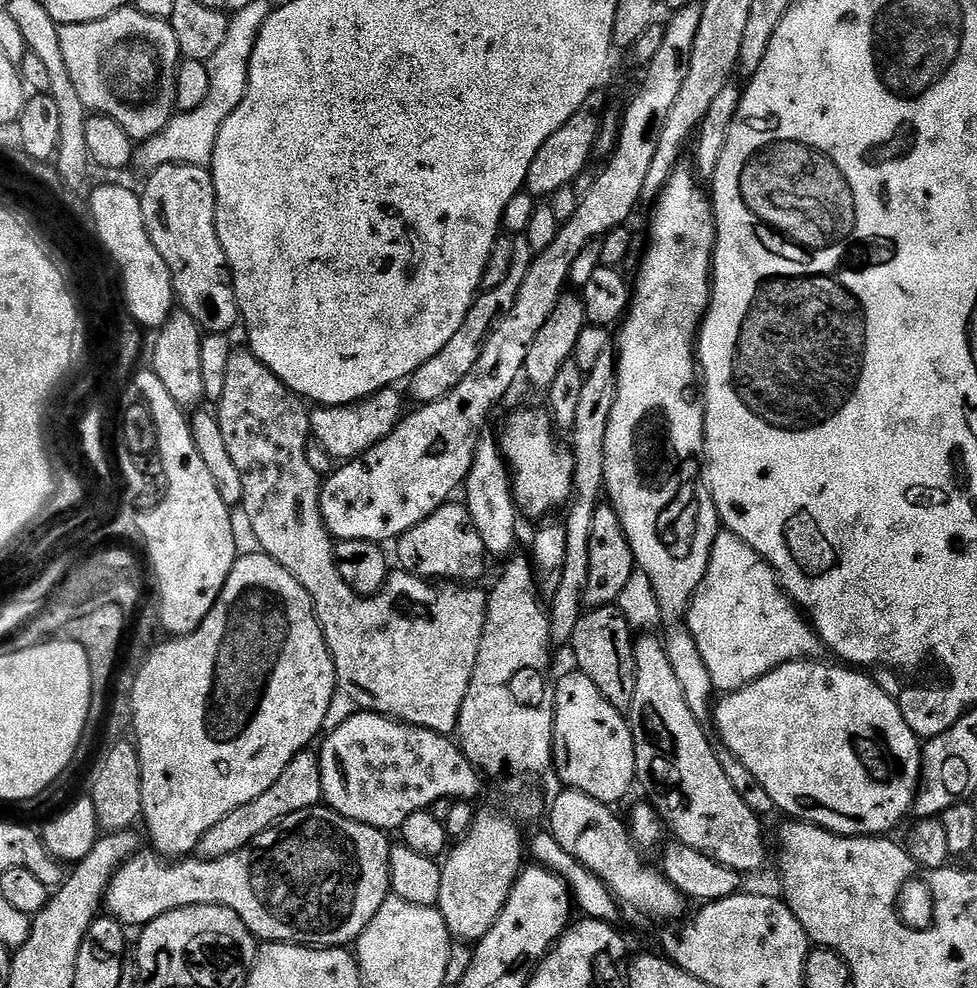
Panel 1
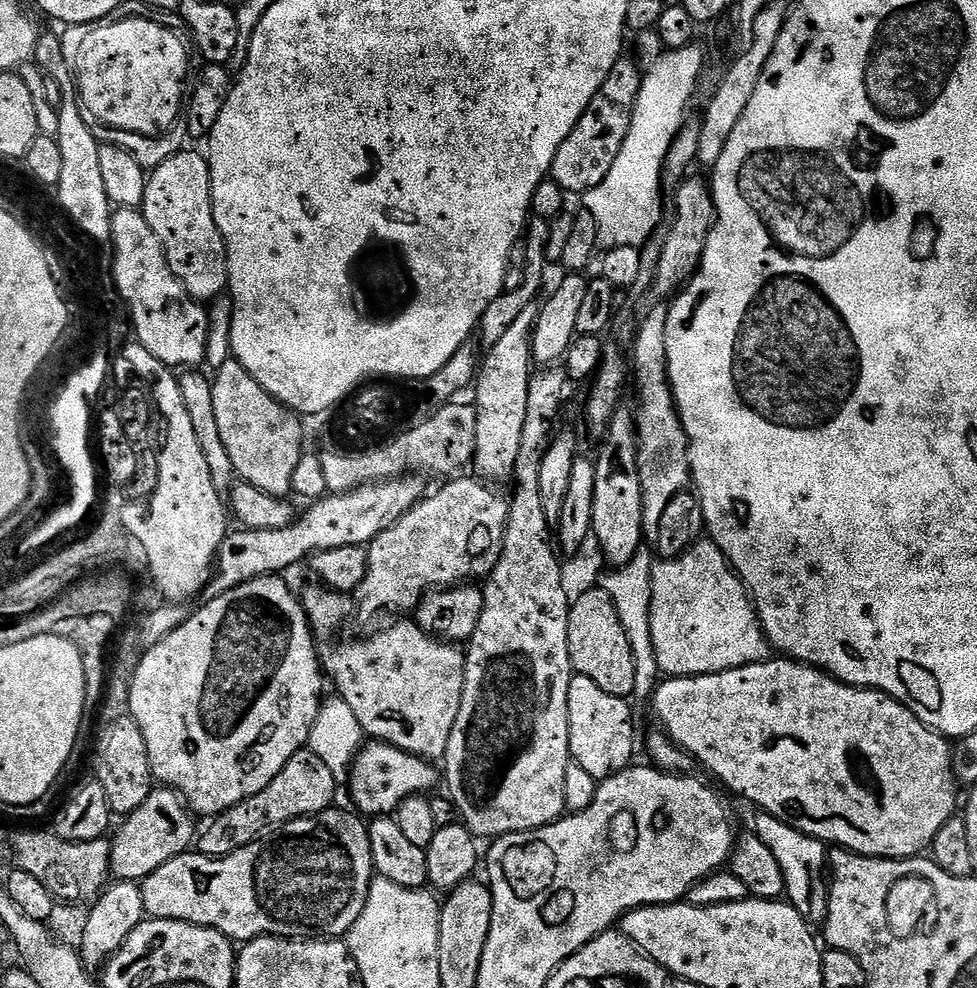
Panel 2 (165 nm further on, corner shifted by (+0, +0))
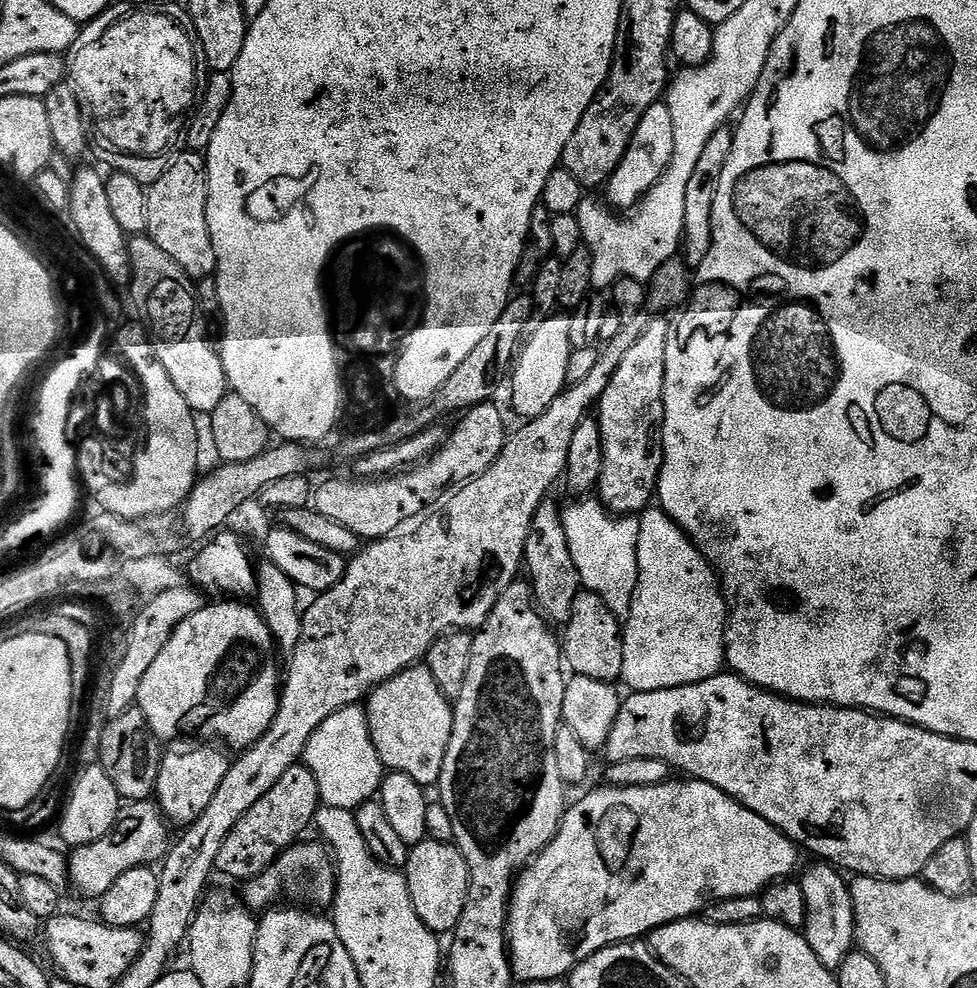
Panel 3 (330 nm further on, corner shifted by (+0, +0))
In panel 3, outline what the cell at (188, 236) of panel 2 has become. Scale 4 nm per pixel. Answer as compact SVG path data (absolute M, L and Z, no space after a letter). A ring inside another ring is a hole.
M184 150L168 165L168 169L147 189L147 235L176 265L199 282L216 271L216 251L206 222L208 209L208 162L199 152Z

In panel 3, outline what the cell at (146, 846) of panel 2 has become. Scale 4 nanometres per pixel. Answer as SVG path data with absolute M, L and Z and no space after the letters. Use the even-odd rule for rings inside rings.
M223 747L220 748L192 748L189 752L165 751L161 755L154 799L169 825L192 824L202 818L202 810L210 806L222 778L226 778L230 763L230 756L227 756L229 753Z

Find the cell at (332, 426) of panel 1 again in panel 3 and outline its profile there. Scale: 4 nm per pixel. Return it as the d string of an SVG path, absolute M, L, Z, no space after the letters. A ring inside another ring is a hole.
M496 402L469 408L459 420L460 425L453 432L447 433L440 449L423 464L378 480L347 478L328 480L325 484L317 483L314 488L314 506L318 514L326 514L326 518L346 526L346 530L354 530L354 534L364 542L383 540L385 536L399 533L405 527L403 524L414 519L435 496L443 497L449 490L467 484L475 476L490 470L498 454L502 454L504 441L510 432L504 429L504 416Z

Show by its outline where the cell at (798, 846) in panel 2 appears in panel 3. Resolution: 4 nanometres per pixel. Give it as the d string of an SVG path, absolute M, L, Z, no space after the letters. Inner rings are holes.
M812 862L799 877L802 894L806 898L806 922L802 934L818 954L818 962L830 969L837 969L846 962L846 958L854 951L856 944L856 923L854 922L854 902L849 881L842 875L841 869L827 862Z

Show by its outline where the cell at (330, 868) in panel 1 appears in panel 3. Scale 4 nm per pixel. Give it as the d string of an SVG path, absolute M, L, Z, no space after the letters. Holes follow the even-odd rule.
M297 842L284 851L262 874L243 885L243 903L249 909L268 910L289 896L289 901L308 910L328 910L336 900L336 862L323 843Z

